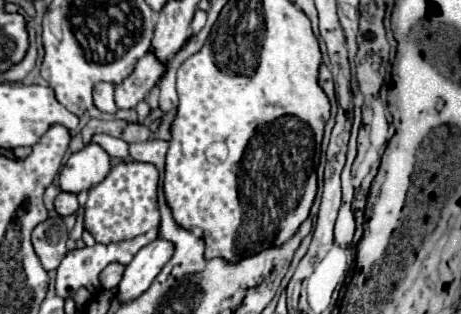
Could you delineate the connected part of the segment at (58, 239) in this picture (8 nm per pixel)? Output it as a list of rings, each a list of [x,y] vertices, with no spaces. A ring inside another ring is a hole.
[[[61,216],[47,218],[33,230],[33,246],[45,270],[55,270],[67,254],[67,228]]]

